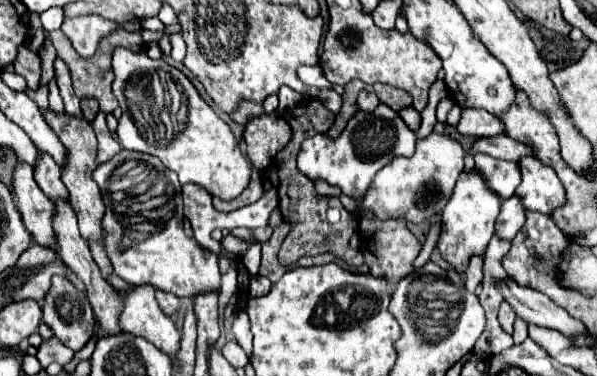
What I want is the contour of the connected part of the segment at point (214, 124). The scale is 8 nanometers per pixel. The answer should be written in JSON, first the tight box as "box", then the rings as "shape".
{"box":[117,67,253,199],"shape":[[[169,67],[167,71],[171,71],[171,77],[177,77],[179,83],[183,83],[183,89],[187,91],[189,121],[187,121],[185,131],[181,135],[177,135],[177,139],[173,139],[173,143],[163,147],[163,149],[151,147],[139,135],[139,131],[135,131],[135,123],[131,123],[131,115],[127,115],[127,111],[123,111],[123,117],[119,119],[119,127],[117,127],[119,143],[125,149],[151,153],[151,155],[159,157],[165,167],[169,167],[171,171],[175,171],[179,175],[179,181],[183,185],[185,183],[197,183],[197,185],[205,187],[211,195],[215,195],[219,199],[235,199],[251,181],[251,173],[253,173],[251,161],[241,153],[239,141],[235,139],[235,135],[229,129],[229,125],[199,97],[199,93],[193,87],[193,83],[177,69]]]}

